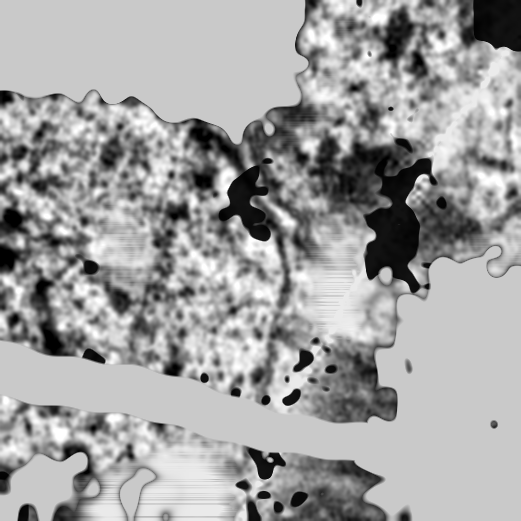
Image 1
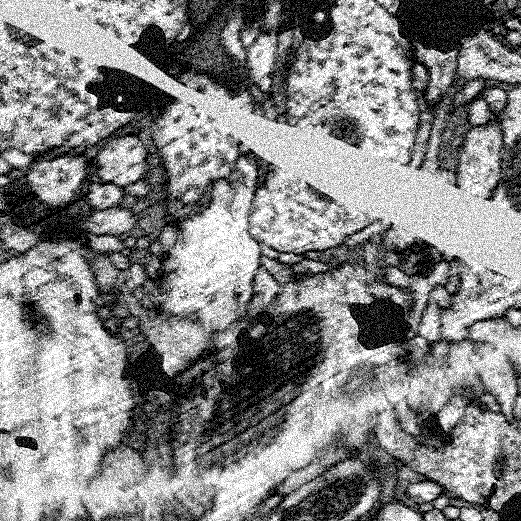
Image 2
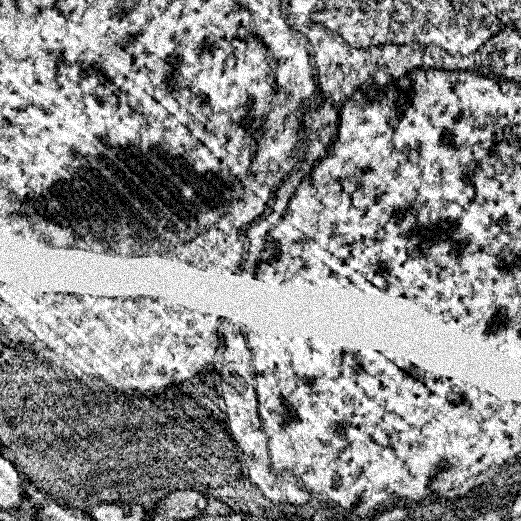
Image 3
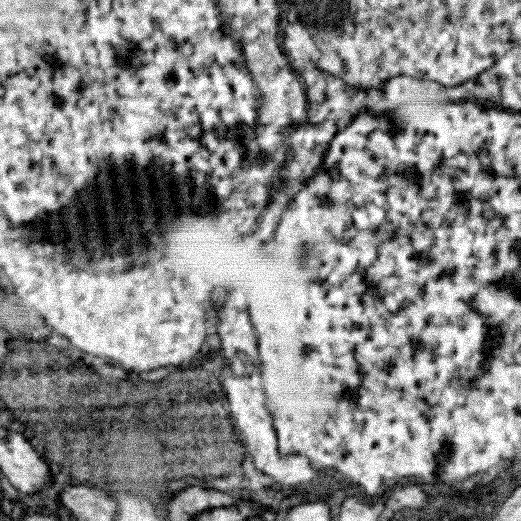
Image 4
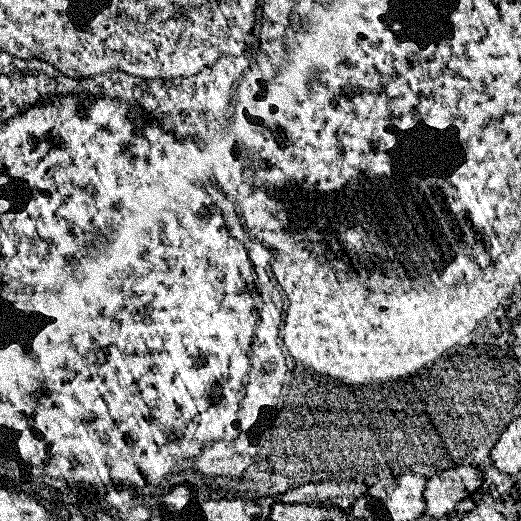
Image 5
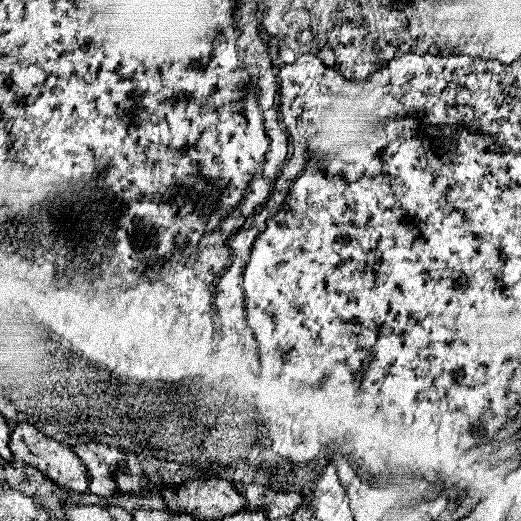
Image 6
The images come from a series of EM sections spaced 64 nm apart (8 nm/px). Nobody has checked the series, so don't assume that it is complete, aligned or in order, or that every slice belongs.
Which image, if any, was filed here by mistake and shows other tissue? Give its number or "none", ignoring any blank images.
2

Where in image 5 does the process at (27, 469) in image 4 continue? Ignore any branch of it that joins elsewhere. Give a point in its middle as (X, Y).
(513, 449)

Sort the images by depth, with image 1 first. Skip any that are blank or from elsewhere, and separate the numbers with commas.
1, 4, 3, 5, 6

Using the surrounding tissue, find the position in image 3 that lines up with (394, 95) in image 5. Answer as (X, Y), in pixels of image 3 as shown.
(124, 72)

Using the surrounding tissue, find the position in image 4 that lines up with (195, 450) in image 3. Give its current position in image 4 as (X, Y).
(199, 438)

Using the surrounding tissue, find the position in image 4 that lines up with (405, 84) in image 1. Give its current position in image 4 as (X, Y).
(124, 107)

